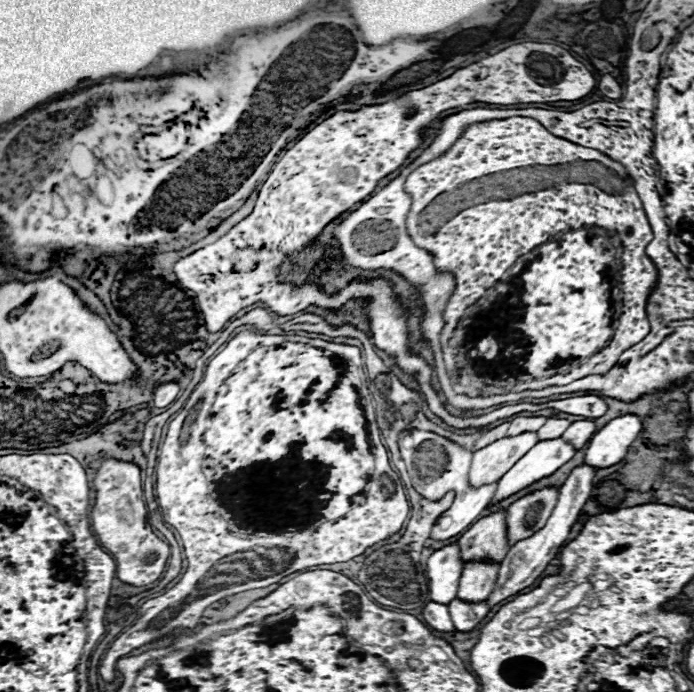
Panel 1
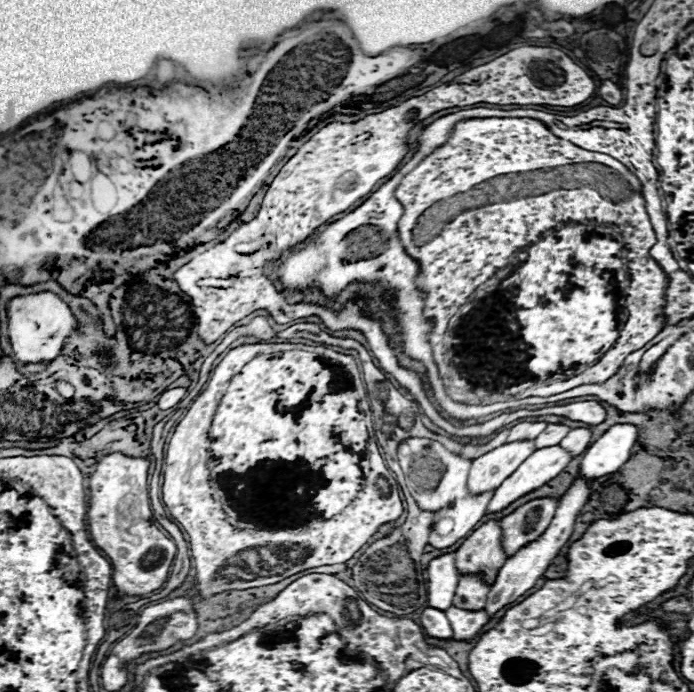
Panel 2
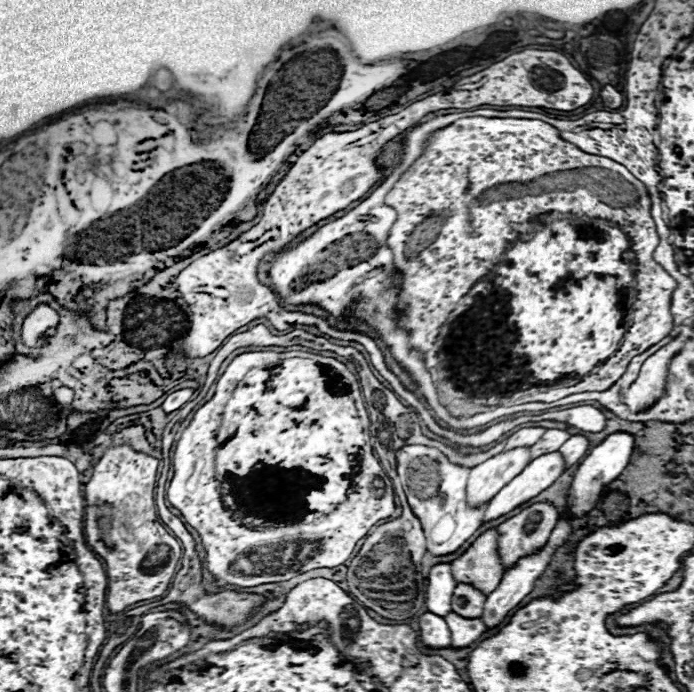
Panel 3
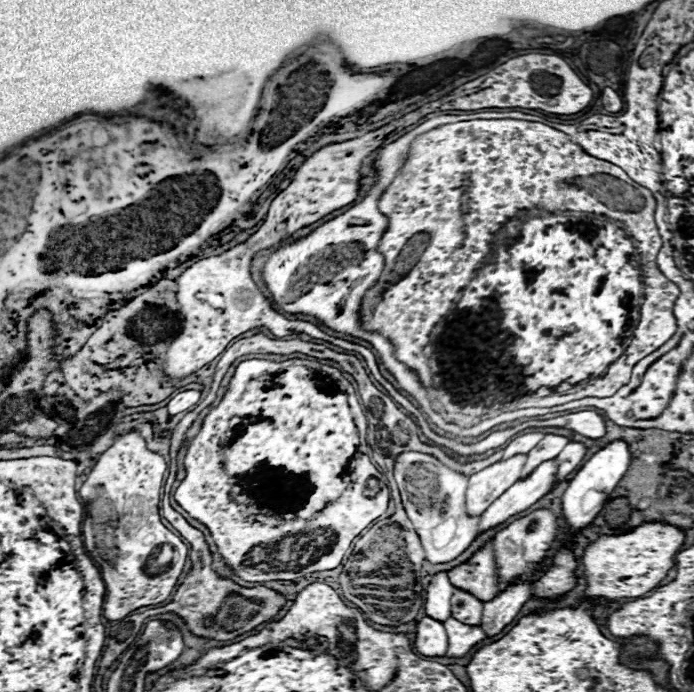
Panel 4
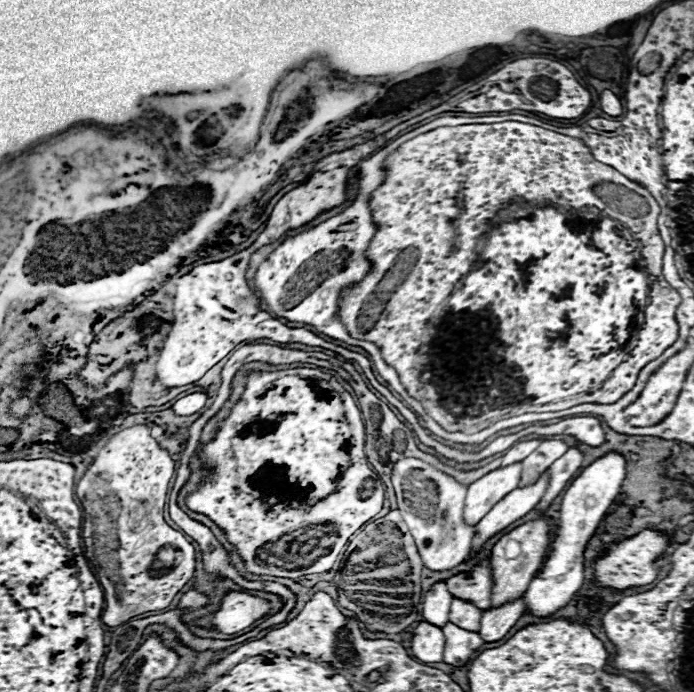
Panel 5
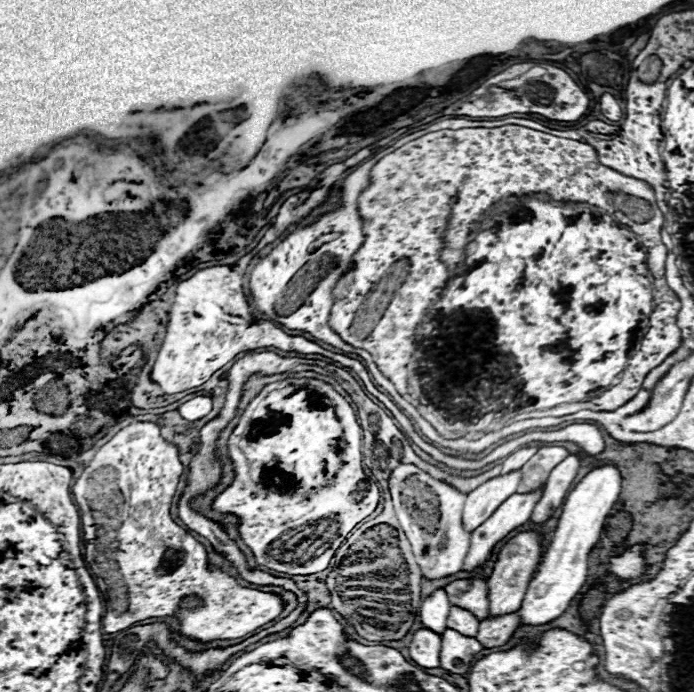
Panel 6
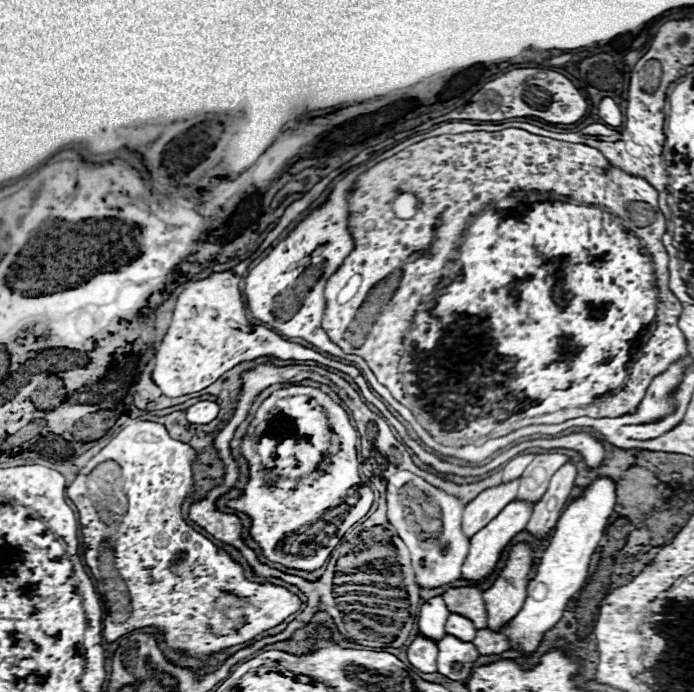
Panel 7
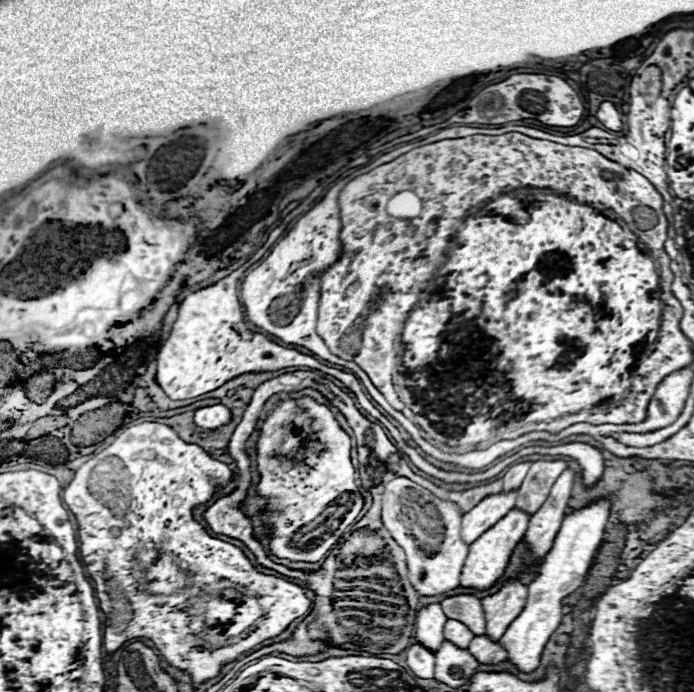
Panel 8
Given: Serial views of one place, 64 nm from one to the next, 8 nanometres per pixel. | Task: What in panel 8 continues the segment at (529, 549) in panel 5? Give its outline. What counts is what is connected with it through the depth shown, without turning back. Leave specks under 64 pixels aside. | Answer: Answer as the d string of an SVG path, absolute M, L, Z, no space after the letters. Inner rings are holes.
M518 578L504 580L498 592L482 598L486 614L486 636L490 636L492 640L500 640L510 622L522 612L526 598L526 584L522 584Z

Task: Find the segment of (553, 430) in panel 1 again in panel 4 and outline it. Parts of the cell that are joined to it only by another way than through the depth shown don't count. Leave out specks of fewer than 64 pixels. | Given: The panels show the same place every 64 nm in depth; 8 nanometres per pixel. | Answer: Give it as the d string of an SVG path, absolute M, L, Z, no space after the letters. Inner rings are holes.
M546 434L544 440L542 440L534 450L528 452L528 460L526 460L526 464L524 464L522 478L524 478L526 474L530 474L530 472L538 466L538 462L544 462L544 460L548 460L548 458L556 458L556 456L560 454L560 450L566 446L566 442L568 442L566 436Z

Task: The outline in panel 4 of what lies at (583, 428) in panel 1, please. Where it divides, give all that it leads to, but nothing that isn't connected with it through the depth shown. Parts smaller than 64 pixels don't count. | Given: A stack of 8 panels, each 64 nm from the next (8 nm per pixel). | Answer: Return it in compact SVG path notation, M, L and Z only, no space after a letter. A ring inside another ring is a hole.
M570 440L564 450L558 454L558 474L556 474L556 482L564 480L566 474L570 474L572 470L576 470L582 464L582 458L586 454L586 446L582 442L574 442Z

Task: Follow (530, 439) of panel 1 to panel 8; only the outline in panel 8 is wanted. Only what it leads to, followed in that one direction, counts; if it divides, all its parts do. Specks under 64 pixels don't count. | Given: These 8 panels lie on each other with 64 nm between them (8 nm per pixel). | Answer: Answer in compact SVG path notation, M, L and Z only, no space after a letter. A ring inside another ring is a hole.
M516 490L498 492L482 498L470 512L462 516L462 540L472 544L482 532L494 526L510 508L514 508Z

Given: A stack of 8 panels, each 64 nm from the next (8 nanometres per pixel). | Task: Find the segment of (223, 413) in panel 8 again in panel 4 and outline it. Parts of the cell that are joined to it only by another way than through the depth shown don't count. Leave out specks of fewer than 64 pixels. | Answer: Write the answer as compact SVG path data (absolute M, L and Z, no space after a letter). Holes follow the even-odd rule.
M184 390L184 392L174 392L170 398L168 398L168 414L180 414L180 412L186 412L188 408L192 408L194 404L198 404L200 400L200 392L198 390Z

